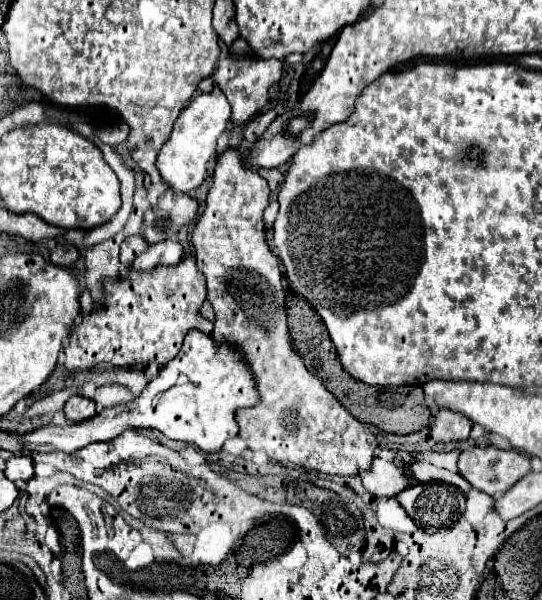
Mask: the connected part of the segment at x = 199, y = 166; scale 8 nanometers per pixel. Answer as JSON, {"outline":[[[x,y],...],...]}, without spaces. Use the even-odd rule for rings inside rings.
{"outline":[[[217,87],[207,95],[193,97],[189,105],[177,117],[177,123],[171,131],[171,137],[165,141],[157,155],[157,169],[161,173],[163,183],[167,183],[177,193],[189,193],[199,187],[207,175],[207,163],[215,157],[215,147],[219,135],[227,129],[227,121],[231,115],[231,107]]]}

